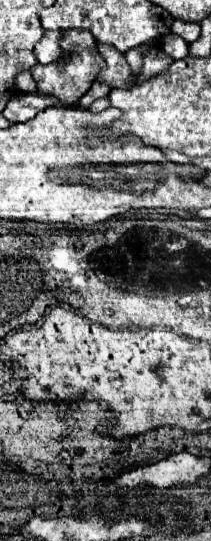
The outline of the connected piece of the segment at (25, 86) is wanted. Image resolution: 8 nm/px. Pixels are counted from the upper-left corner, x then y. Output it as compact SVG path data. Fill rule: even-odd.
M28 71L20 73L20 77L16 77L16 89L20 93L36 93L36 83L32 81L32 75Z

